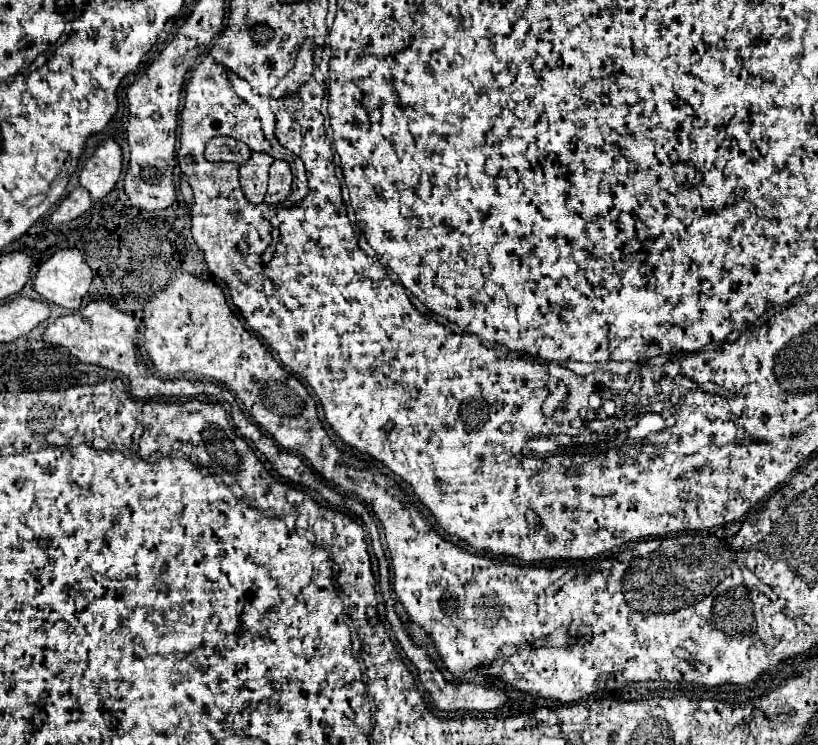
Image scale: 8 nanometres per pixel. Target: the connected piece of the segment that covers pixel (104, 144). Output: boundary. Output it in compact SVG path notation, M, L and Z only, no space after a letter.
M104 139L96 145L92 157L80 171L80 185L88 189L92 199L106 197L116 185L122 171L122 149L116 141Z

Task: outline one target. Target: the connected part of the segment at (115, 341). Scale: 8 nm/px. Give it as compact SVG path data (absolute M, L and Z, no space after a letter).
M90 301L86 307L78 309L74 315L64 315L58 317L56 321L48 323L48 327L42 333L42 339L52 345L62 345L66 347L74 357L78 357L82 363L92 363L100 365L104 369L118 371L126 375L132 397L136 399L152 399L152 397L172 397L172 395L182 395L182 387L186 387L186 381L160 381L154 377L146 363L138 359L136 355L136 339L138 339L138 323L108 305L106 301Z

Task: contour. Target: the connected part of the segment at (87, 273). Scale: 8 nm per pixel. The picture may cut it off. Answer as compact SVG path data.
M60 249L38 267L38 273L34 277L34 291L40 297L48 299L50 303L56 303L64 309L74 311L80 307L82 297L88 293L90 281L92 281L92 269L84 261L82 253L78 249Z

